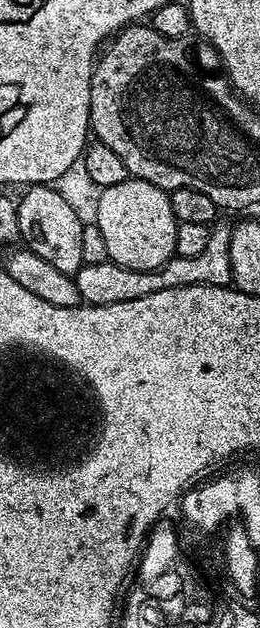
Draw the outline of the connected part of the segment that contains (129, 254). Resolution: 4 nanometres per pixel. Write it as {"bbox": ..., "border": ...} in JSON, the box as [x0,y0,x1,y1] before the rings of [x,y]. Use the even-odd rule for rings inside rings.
{"bbox":[95,178,177,271],"border":[[[128,178],[119,185],[100,188],[95,222],[103,241],[107,241],[108,262],[127,269],[158,271],[177,255],[175,233],[177,218],[171,209],[169,192],[151,185],[151,181]]]}

